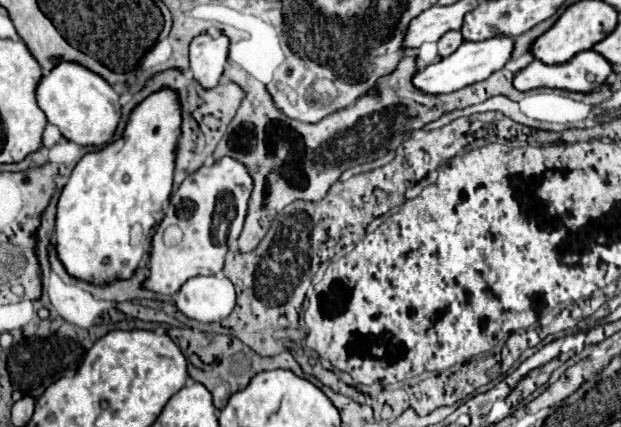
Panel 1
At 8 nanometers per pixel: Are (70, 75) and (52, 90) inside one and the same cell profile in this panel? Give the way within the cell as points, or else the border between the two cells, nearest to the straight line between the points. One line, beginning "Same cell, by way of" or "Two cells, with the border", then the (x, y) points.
Same cell, by way of (57, 77)

